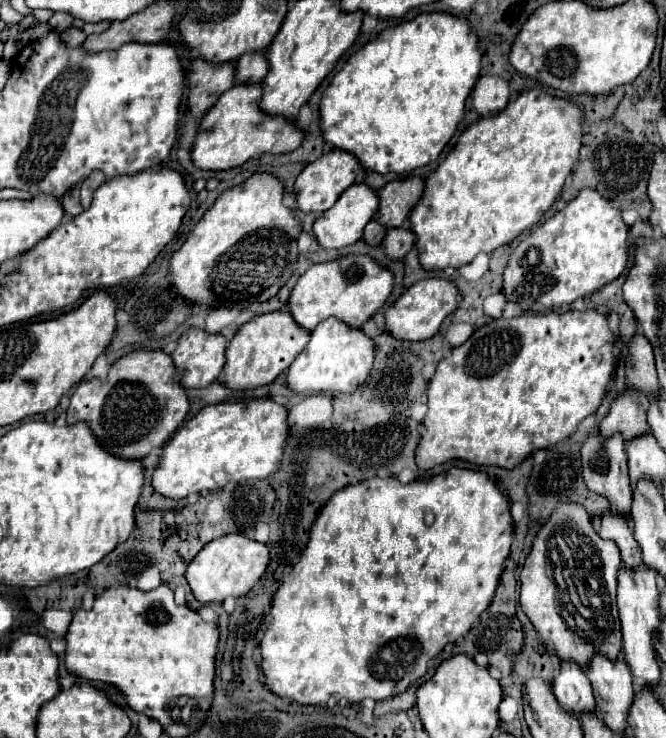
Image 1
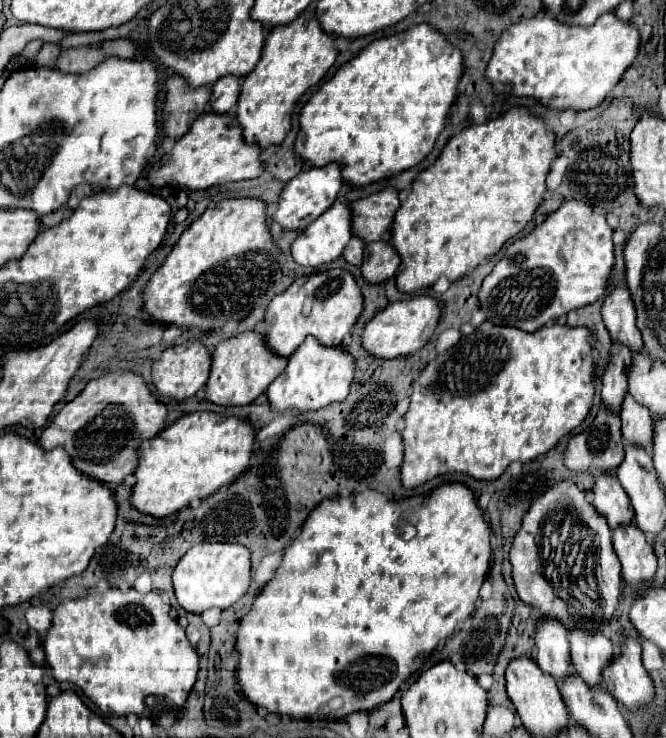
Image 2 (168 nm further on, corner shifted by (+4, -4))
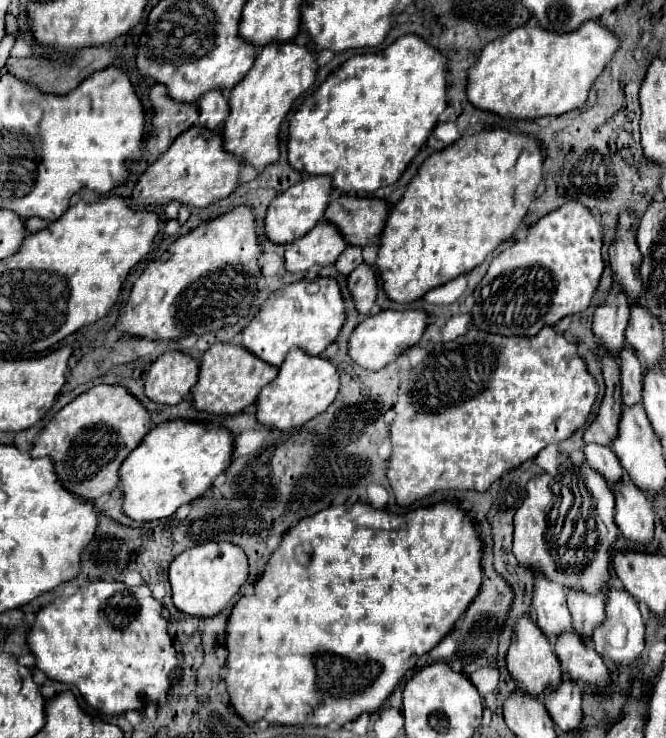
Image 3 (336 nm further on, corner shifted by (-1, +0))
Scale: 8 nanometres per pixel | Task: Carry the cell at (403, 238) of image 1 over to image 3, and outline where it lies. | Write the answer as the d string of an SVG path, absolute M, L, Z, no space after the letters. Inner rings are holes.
M360 264L350 276L348 276L348 292L354 298L354 308L362 316L370 316L370 310L376 300L376 276L374 272L366 266Z

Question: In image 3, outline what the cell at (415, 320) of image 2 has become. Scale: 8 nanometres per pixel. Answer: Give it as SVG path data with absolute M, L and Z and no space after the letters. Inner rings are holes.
M384 310L370 318L364 318L350 334L348 340L348 356L366 370L382 370L390 362L394 362L400 354L404 354L408 348L416 346L426 330L426 314L422 310Z

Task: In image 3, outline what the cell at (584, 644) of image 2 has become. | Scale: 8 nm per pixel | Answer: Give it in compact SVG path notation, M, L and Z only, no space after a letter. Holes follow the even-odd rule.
M568 588L566 590L566 598L568 598L568 608L572 614L572 626L574 630L586 638L586 642L590 642L590 634L594 630L594 626L598 626L598 622L602 622L604 616L604 598L602 594L588 594L576 588Z

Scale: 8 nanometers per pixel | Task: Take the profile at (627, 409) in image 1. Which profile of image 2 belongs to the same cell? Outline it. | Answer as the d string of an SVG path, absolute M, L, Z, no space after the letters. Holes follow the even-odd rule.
M615 348L607 372L603 374L603 404L613 414L619 414L623 406L623 398L627 394L627 372L631 366L631 352L625 348Z

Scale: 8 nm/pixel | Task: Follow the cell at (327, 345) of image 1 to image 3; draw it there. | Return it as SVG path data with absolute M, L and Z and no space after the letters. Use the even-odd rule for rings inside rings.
M294 348L288 352L286 360L282 362L278 376L274 382L262 388L256 400L256 420L266 428L276 428L282 432L300 428L314 416L326 410L330 402L338 394L338 372L330 362L326 362L322 356L308 358L308 354L302 354L302 350Z

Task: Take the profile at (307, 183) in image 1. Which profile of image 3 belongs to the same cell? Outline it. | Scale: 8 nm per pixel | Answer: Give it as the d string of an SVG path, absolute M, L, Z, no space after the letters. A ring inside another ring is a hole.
M306 176L298 184L290 186L282 194L278 194L266 212L264 218L264 232L270 242L274 244L290 244L298 238L302 238L308 230L312 230L318 224L318 218L322 218L322 210L326 210L326 202L330 196L332 184L326 176Z

